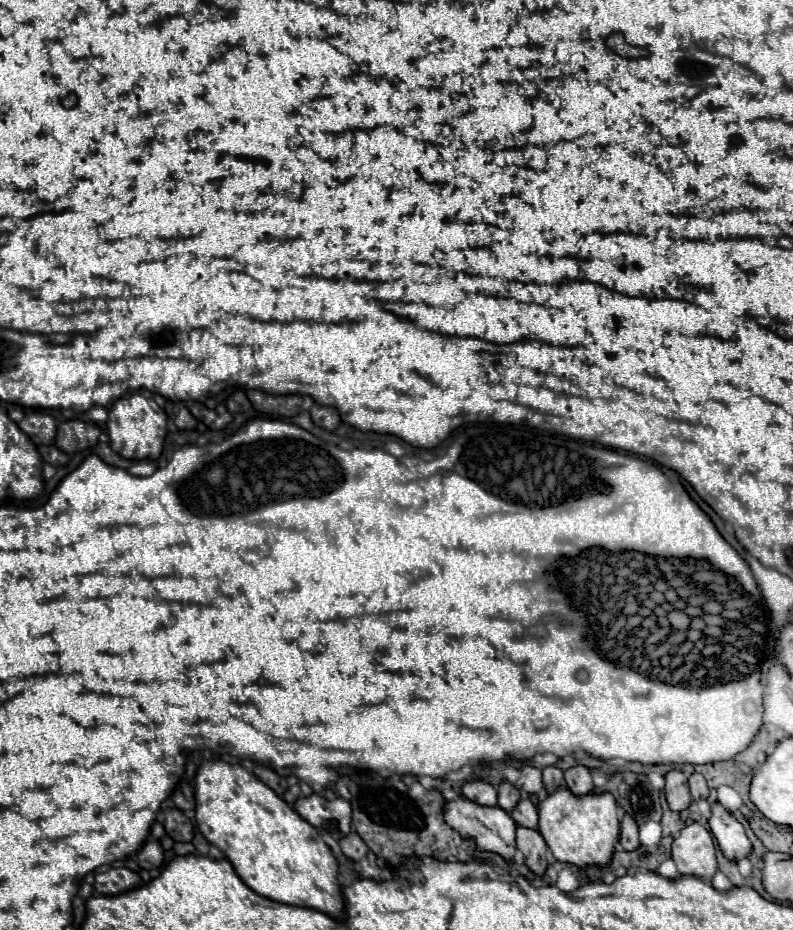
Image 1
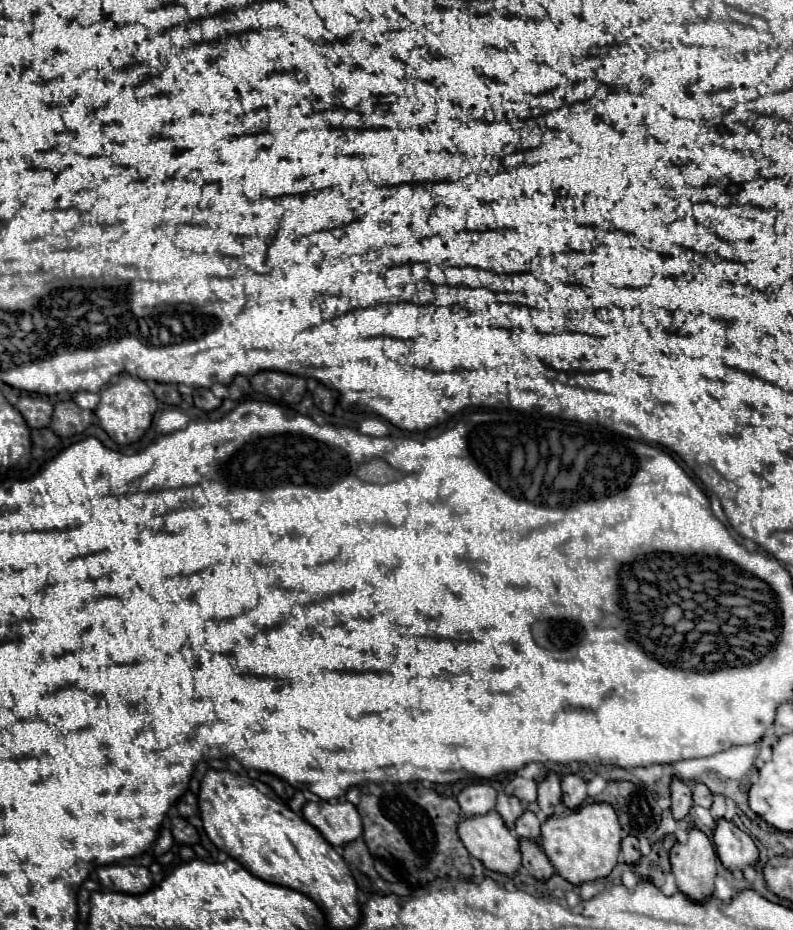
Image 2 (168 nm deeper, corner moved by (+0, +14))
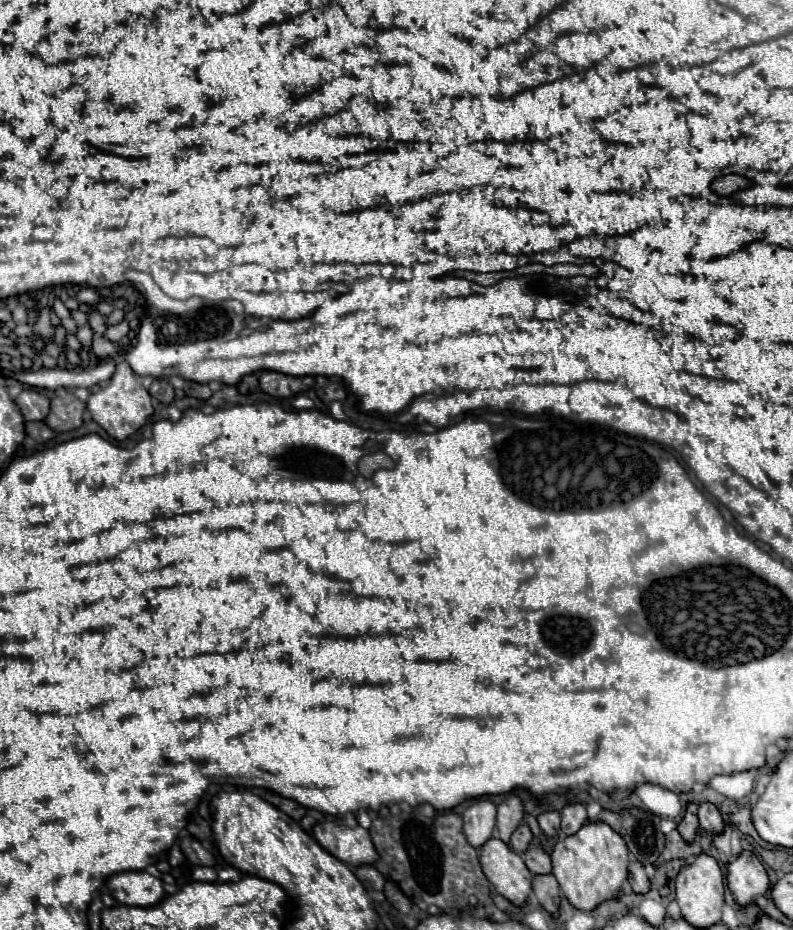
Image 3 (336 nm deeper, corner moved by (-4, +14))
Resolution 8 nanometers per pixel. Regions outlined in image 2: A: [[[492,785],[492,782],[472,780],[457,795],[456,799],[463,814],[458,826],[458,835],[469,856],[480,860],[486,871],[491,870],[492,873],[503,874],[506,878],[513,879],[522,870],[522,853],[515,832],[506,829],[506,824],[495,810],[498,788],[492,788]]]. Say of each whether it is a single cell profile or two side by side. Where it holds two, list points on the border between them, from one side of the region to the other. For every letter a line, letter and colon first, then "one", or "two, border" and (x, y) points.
A: two, border (494, 810), (492, 809), (480, 815), (463, 817)

